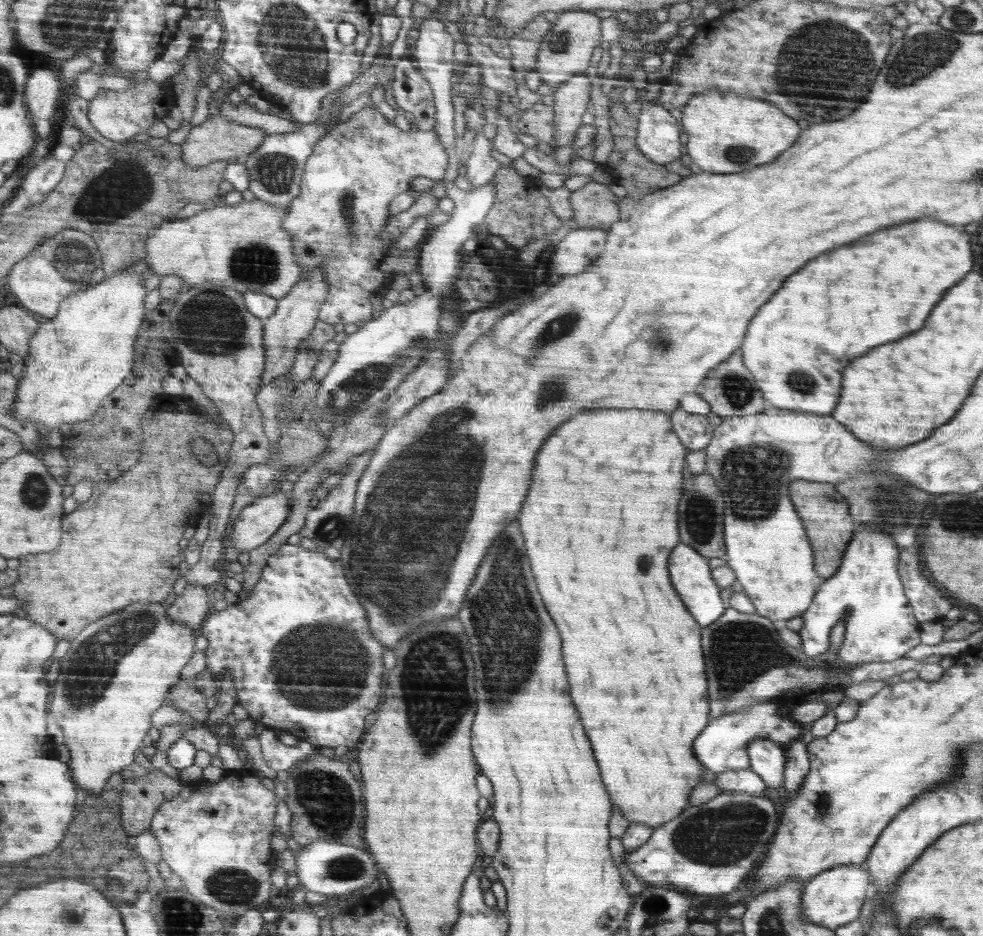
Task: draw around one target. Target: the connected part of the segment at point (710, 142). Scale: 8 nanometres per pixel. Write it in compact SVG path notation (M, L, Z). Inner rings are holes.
M718 92L700 94L700 96L692 96L692 98L696 98L696 100L688 102L682 108L681 119L688 140L687 153L692 158L693 164L696 164L698 172L700 172L700 168L704 172L718 172L718 174L734 174L744 172L744 170L752 170L760 164L766 164L768 160L772 162L774 158L778 158L786 148L790 148L790 144L796 142L796 138L800 134L796 120L788 118L774 104L764 102L764 100L736 96L736 94L718 94Z

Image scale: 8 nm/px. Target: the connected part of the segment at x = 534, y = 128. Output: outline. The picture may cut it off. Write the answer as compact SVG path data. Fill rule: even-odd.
M538 102L531 108L520 112L516 132L530 134L540 143L554 145L554 111L553 107Z

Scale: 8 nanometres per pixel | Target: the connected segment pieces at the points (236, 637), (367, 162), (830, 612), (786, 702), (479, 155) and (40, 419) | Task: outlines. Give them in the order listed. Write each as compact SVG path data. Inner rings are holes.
M284 543L279 550L276 550L268 558L266 566L259 576L257 586L254 586L254 589L246 595L246 599L237 601L226 611L212 609L200 633L204 634L209 640L209 647L206 649L208 669L221 680L223 680L226 670L234 676L237 702L242 704L242 708L246 708L250 719L256 723L267 725L267 728L271 730L277 728L280 731L290 732L290 734L297 736L300 741L310 741L317 748L330 746L330 748L334 749L334 746L354 746L360 740L360 736L364 734L366 716L380 702L382 674L384 674L384 666L382 666L384 648L380 646L376 636L372 636L372 628L368 624L367 609L360 604L359 597L352 592L352 586L348 584L347 577L344 576L344 566L340 560L329 559L324 553L305 550L300 545Z
M367 105L352 114L348 120L336 124L319 143L315 145L312 155L307 160L306 171L303 174L302 190L299 196L288 205L287 216L284 216L283 228L292 235L292 252L295 252L299 264L303 266L303 274L310 269L321 268L327 276L327 284L331 286L329 296L321 312L320 321L333 327L342 323L354 324L363 320L368 322L374 316L374 310L368 302L370 292L380 288L384 280L356 280L356 278L388 278L392 274L407 276L418 270L420 260L420 247L426 243L430 234L428 229L423 232L422 238L416 246L408 252L396 252L396 244L392 240L380 238L380 231L388 226L388 219L392 217L392 200L396 196L404 196L406 190L425 176L433 180L442 180L448 167L448 154L435 131L424 131L418 128L404 131L400 124L388 116L388 112L380 112L376 106ZM400 254L400 258L392 258L394 262L382 262L384 256Z
M856 525L856 544L848 548L848 560L843 560L842 566L831 578L823 579L815 592L811 606L803 612L804 627L798 631L800 649L806 656L820 656L830 648L830 630L838 622L844 622L844 641L836 656L850 666L864 666L870 663L892 662L893 660L912 656L916 648L920 648L920 630L922 623L916 620L914 605L908 600L903 588L902 578L899 576L900 552L896 549L895 541L889 538L890 534Z
M816 683L802 685L798 689L784 691L776 697L772 697L762 703L744 707L735 713L724 714L707 724L698 739L695 739L694 749L697 760L703 764L705 770L710 770L716 774L732 770L748 770L750 768L750 757L748 748L754 740L772 740L772 743L783 745L794 743L799 740L807 729L806 724L796 721L792 717L792 712L796 706L810 702L818 701L822 694L844 690L847 686L824 686L819 687Z
M483 129L476 133L476 138L471 147L471 154L467 156L466 177L472 187L481 187L492 181L496 171L502 166L490 152L490 142L484 135Z
M124 269L123 272L118 272L115 276L107 277L104 282L97 286L92 286L85 292L74 294L61 304L59 316L54 319L48 319L48 322L41 324L41 330L38 336L32 340L30 355L26 357L27 374L20 380L20 388L18 388L18 403L15 407L15 418L19 420L34 421L34 423L45 424L48 428L59 428L63 431L64 425L74 425L76 423L84 423L93 419L101 410L104 400L106 400L114 390L124 384L124 381L132 374L134 366L136 366L136 348L139 344L139 337L147 323L146 300L148 300L150 292L146 288L146 282L142 278L142 274L132 272L132 270Z

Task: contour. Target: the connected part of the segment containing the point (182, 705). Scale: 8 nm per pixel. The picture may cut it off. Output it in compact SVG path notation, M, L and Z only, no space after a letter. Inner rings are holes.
M182 680L171 690L167 696L166 703L174 704L191 718L196 718L205 723L213 711L208 704L208 697L198 688L197 682L186 682Z

